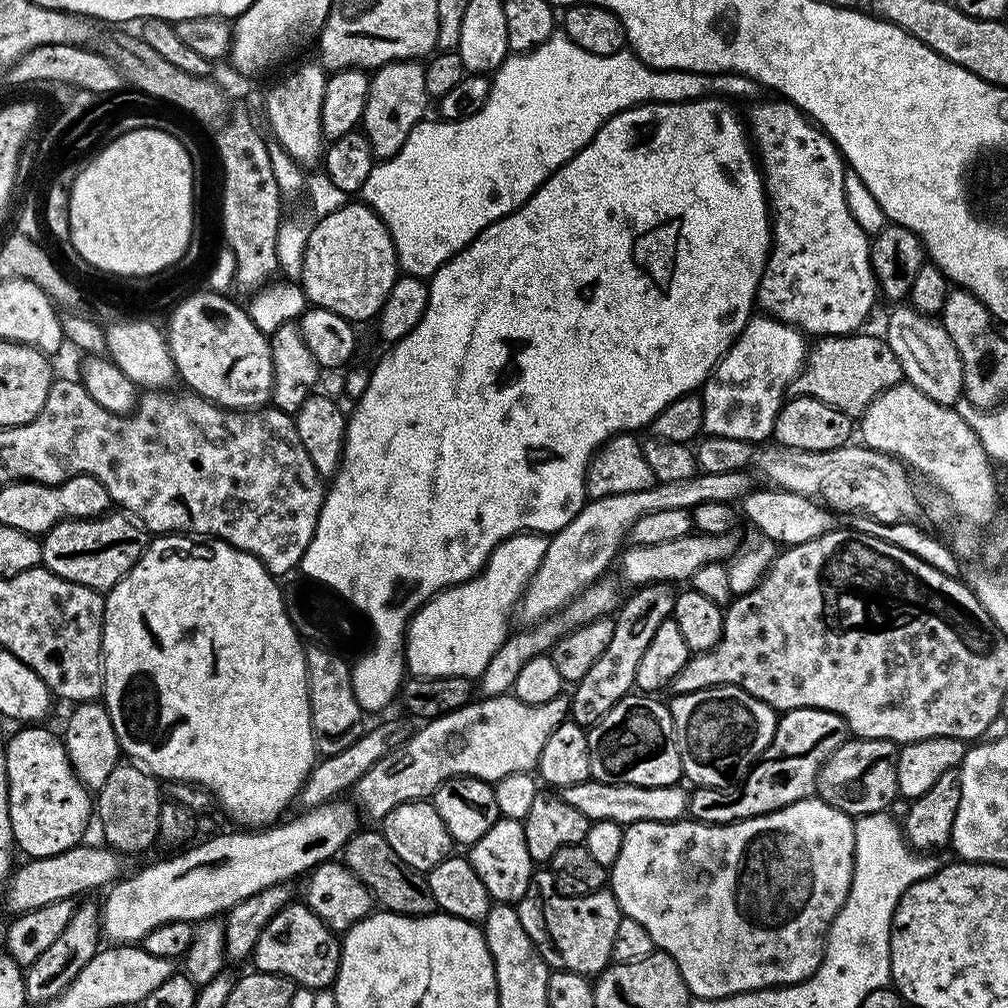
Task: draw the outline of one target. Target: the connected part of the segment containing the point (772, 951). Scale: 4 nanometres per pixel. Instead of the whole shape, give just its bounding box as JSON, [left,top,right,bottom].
[610,798,856,1000]

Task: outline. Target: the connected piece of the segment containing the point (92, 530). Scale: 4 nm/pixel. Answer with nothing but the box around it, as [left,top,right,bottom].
[40,510,150,590]

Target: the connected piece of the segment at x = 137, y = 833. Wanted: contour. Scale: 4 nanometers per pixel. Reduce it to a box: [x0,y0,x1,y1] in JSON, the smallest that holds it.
[96,763,163,854]

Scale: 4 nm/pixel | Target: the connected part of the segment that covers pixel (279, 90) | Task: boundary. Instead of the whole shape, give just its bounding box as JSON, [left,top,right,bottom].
[264,61,328,166]

